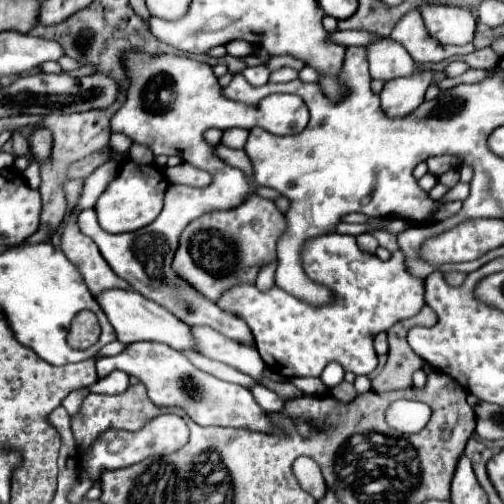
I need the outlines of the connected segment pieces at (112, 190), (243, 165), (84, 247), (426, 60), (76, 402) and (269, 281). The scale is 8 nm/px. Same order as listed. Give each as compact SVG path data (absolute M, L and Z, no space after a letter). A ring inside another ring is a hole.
M125 160L121 164L121 170L117 178L107 186L107 190L99 196L95 210L99 216L99 224L109 234L121 234L121 232L135 232L147 224L151 224L161 208L163 208L163 190L167 188L167 178L161 174L153 164L141 166L133 160Z
M220 143L215 146L214 154L227 164L241 169L247 176L252 176L251 161L245 150L231 149Z
M67 216L63 222L63 254L77 266L77 270L83 274L87 288L93 292L93 296L121 288L131 290L129 282L123 282L105 262L105 258L99 254L99 248L91 238L87 238L81 230L77 230L77 216Z
M409 12L405 14L395 30L391 32L391 38L401 42L405 50L411 54L411 58L421 66L421 64L433 64L441 62L447 56L457 56L457 54L469 54L475 48L471 44L463 46L443 46L435 38L427 36L427 28L421 20L419 12Z
M81 388L81 390L75 390L75 392L71 392L61 404L65 406L65 410L73 416L73 414L77 414L79 412L79 406L81 406L81 402L83 402L83 398L89 394L89 390L87 388Z
M271 262L271 264L267 264L261 272L259 272L259 276L257 276L257 282L255 282L255 286L259 288L259 290L269 290L271 286L273 286L273 276L275 276L275 268L277 268L277 262Z

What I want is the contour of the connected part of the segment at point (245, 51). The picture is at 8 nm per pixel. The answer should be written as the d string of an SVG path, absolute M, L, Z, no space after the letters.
M233 40L233 42L227 44L227 52L229 52L231 56L251 56L251 54L255 52L255 48L253 48L253 44L249 44L249 42Z

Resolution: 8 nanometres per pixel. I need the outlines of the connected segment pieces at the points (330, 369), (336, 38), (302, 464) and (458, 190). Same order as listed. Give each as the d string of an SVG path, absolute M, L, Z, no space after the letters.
M329 362L327 364L327 368L323 370L323 374L321 374L321 380L329 386L329 388L333 388L333 386L337 386L337 384L341 384L343 382L343 368L337 364L337 362Z
M337 30L337 32L333 32L329 36L331 42L341 44L345 48L349 48L349 46L367 46L375 38L379 38L379 36L377 34L371 34L371 32L341 32L341 30Z
M301 456L293 463L293 473L296 476L300 486L319 502L325 490L325 480L321 476L319 466L315 464L313 458Z
M457 184L455 188L451 188L439 202L451 202L451 200L465 200L469 196L469 184Z

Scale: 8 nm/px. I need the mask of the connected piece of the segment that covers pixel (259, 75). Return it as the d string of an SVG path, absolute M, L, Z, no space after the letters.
M266 65L251 66L251 68L245 68L241 74L247 78L249 84L253 84L253 86L263 86L263 84L267 84L271 70L267 70Z

